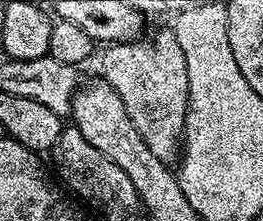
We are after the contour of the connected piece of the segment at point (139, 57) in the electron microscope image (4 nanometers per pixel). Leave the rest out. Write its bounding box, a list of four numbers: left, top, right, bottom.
[102,28,189,164]

